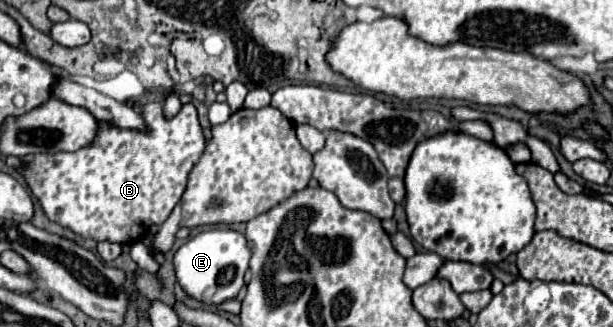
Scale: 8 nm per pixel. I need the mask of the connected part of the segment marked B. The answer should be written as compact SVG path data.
M147 102L141 106L141 116L149 126L147 134L99 124L101 130L97 134L97 140L89 148L81 148L77 152L23 156L23 160L27 162L23 176L33 196L41 202L49 220L71 228L79 236L95 238L97 242L111 240L119 244L133 244L147 234L151 224L159 226L167 220L185 192L189 168L193 168L193 164L201 158L201 152L205 150L205 138L193 104L183 106L173 120L167 120L163 118L161 102Z

